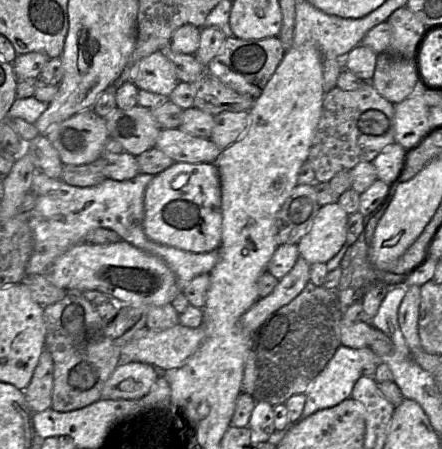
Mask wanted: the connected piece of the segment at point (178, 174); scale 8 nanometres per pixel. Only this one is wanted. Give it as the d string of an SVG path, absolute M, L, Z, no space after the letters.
M174 162L155 175L144 195L144 232L149 239L194 253L216 250L222 237L221 183L216 163Z

